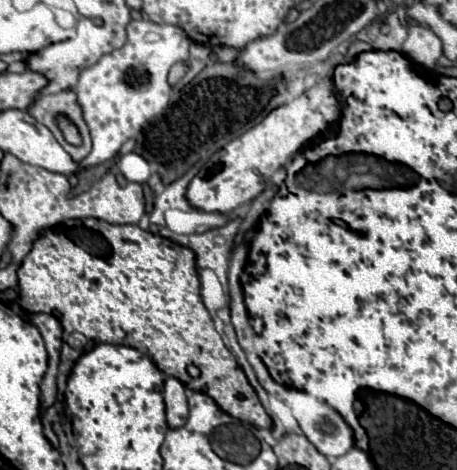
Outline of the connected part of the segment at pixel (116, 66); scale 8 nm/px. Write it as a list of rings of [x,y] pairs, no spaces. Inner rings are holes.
[[[132,20],[126,32],[128,42],[122,48],[102,56],[98,64],[80,72],[76,94],[94,144],[92,152],[80,162],[84,168],[112,160],[128,138],[136,136],[150,118],[164,112],[172,92],[166,80],[168,68],[176,62],[188,64],[190,38],[180,28],[170,24],[158,26],[150,20]]]

